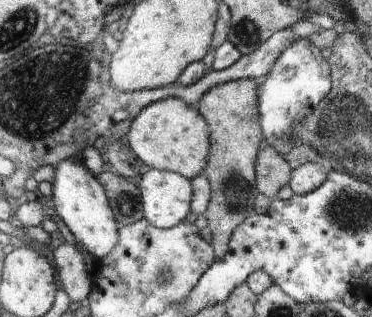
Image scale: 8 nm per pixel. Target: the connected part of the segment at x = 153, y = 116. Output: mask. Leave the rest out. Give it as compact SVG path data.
M169 97L147 105L133 119L127 133L133 153L148 168L167 170L186 178L201 176L209 163L209 129L202 114L177 97Z

